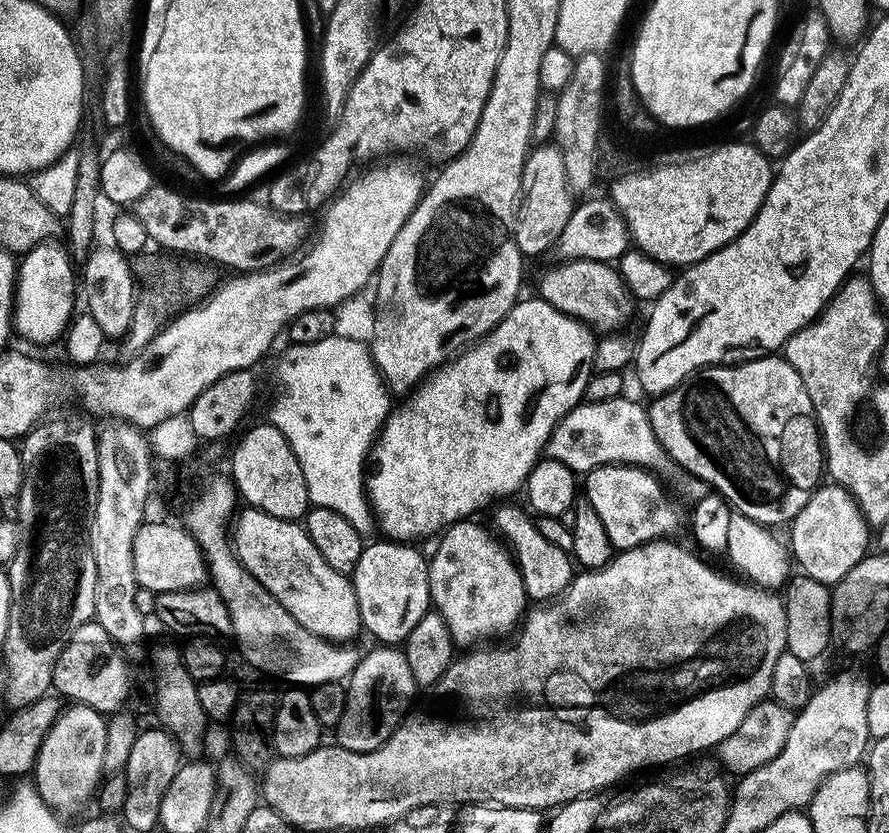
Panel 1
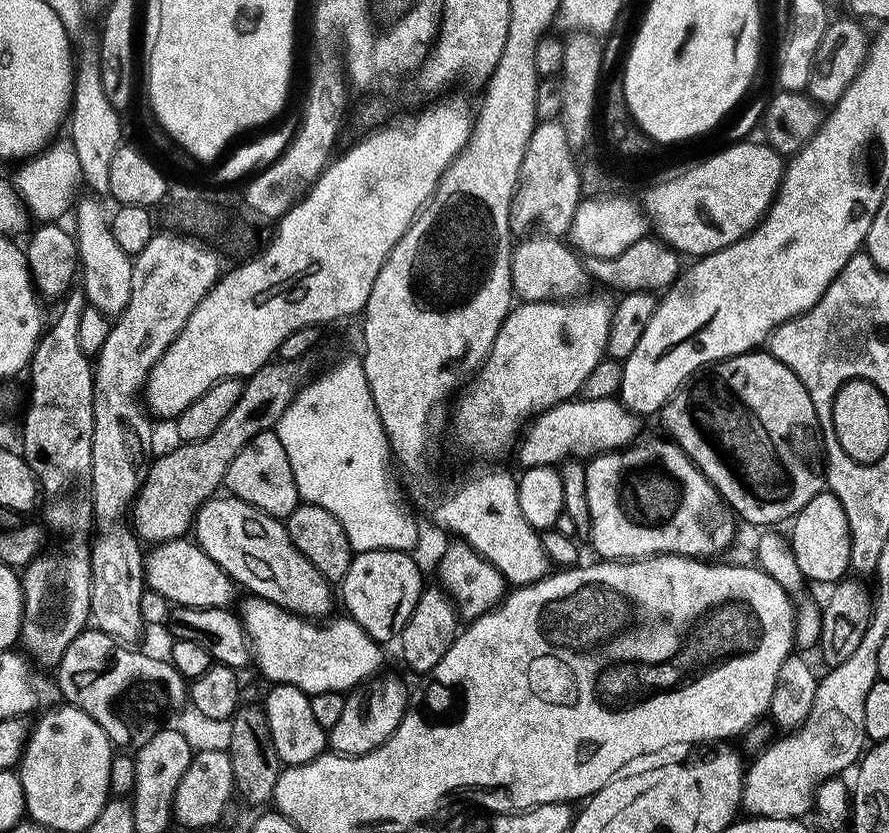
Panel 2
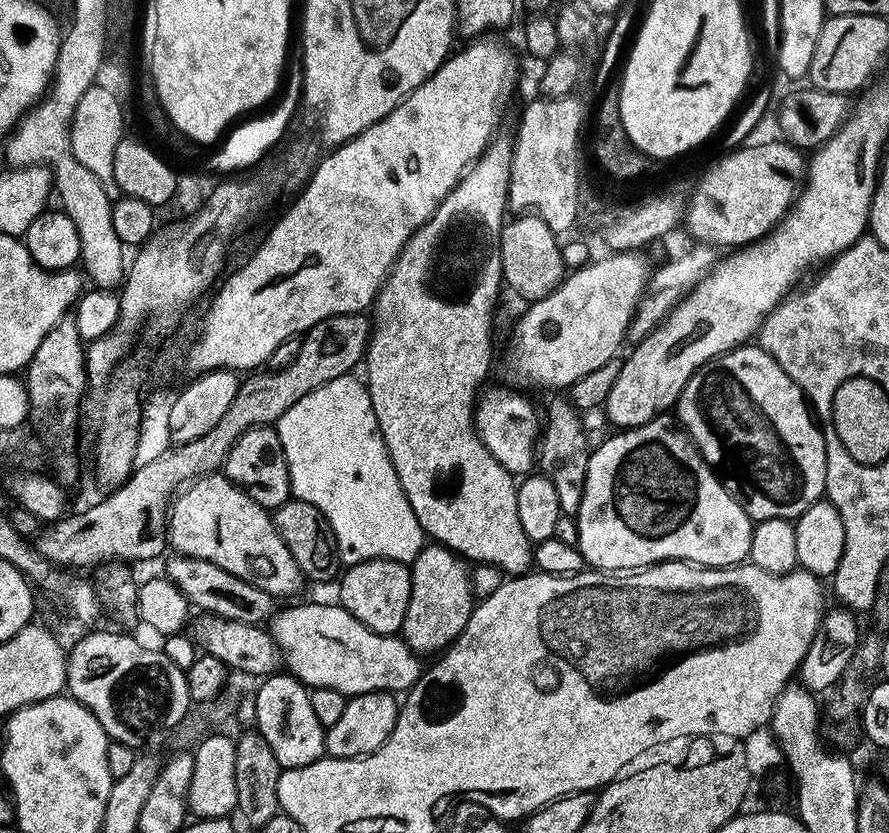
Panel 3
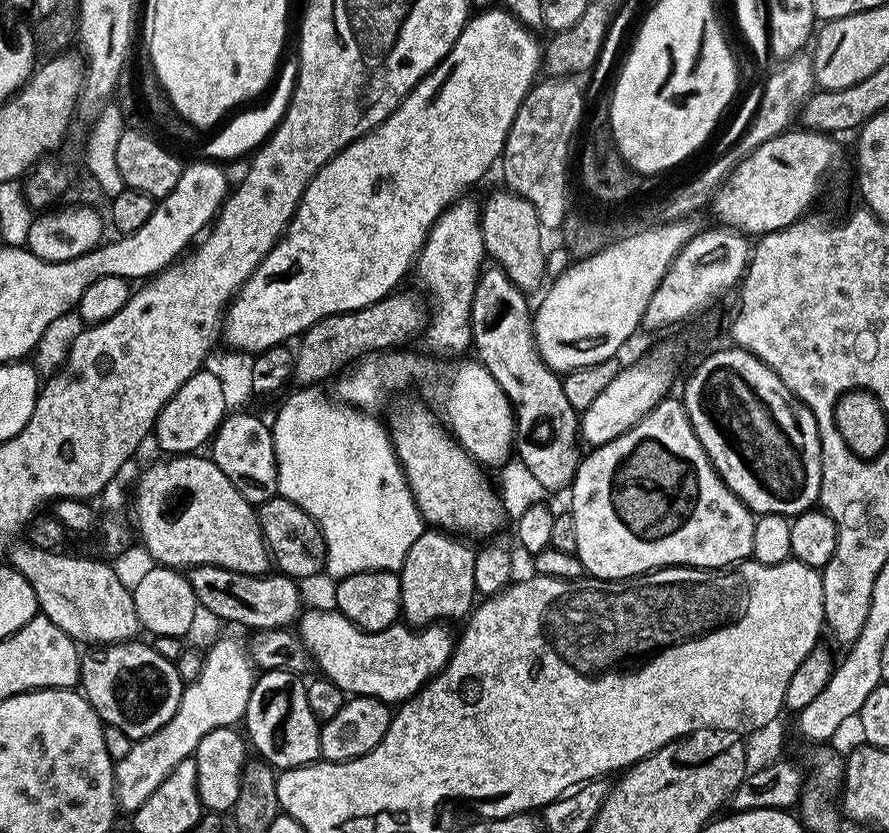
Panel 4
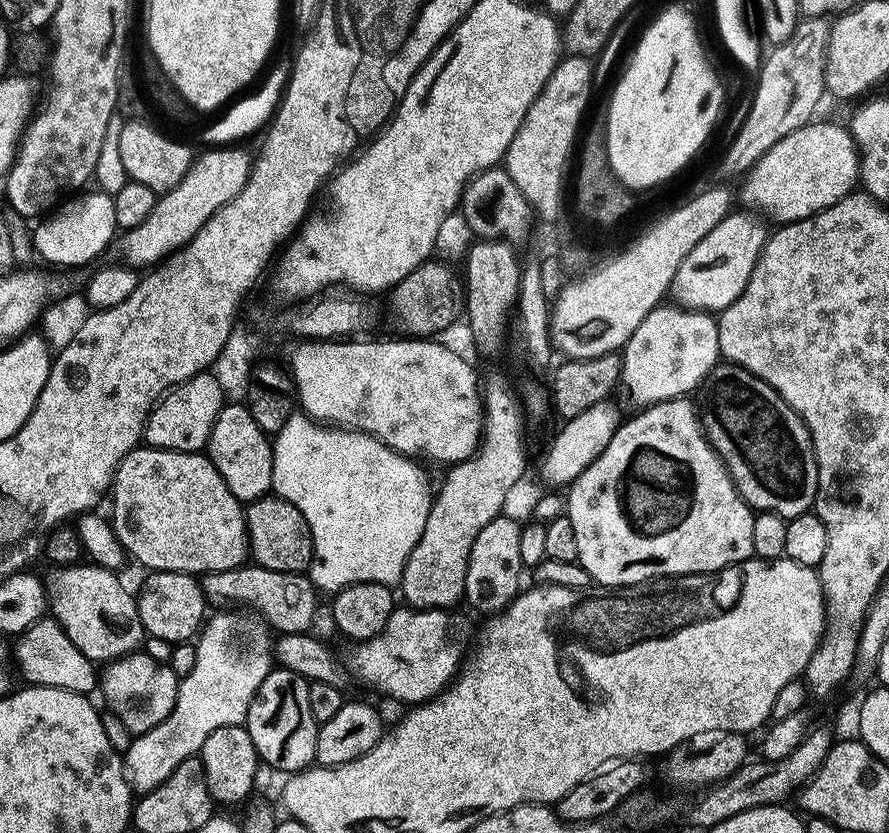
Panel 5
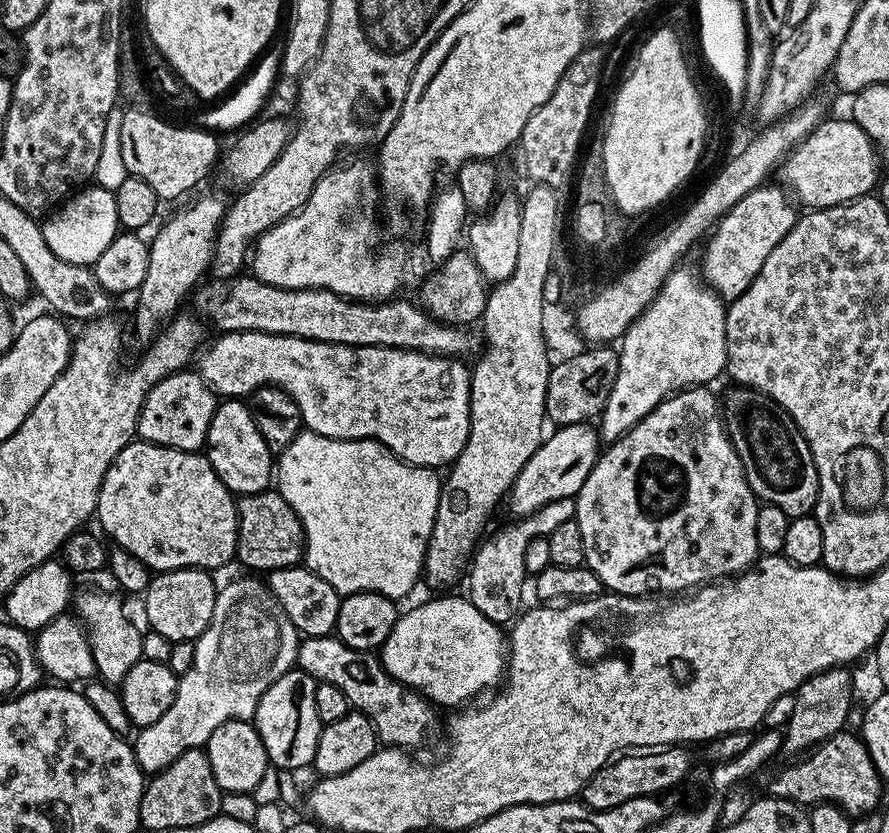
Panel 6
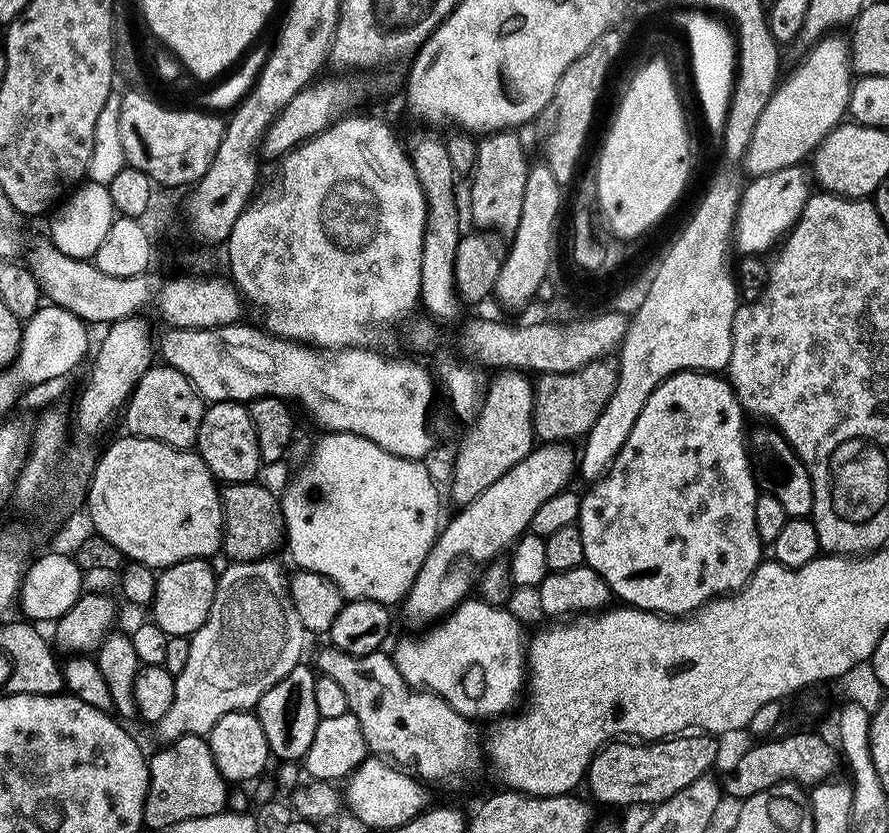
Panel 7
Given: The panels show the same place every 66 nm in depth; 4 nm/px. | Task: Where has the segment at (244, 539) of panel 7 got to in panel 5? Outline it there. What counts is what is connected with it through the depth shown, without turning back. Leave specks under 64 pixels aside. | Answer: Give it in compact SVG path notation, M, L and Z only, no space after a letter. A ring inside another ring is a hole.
M269 494L247 505L244 524L248 528L248 550L251 559L259 567L279 572L303 573L311 569L312 557L316 555L312 545L312 531L298 506L286 502L280 496Z

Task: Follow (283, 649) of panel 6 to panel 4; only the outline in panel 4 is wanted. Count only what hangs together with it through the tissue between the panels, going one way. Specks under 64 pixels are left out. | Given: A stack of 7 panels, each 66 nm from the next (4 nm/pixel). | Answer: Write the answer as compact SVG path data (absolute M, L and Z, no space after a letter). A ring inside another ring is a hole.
M218 637L212 649L207 649L201 673L185 687L174 718L161 724L154 734L135 741L130 754L115 761L117 809L125 814L137 812L142 802L146 802L146 798L166 782L170 770L195 753L198 742L202 742L210 730L239 725L250 702L253 683L254 665L245 637Z

